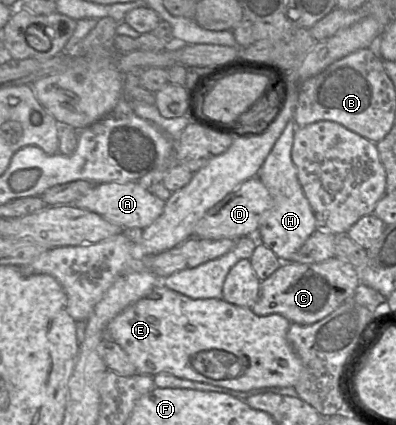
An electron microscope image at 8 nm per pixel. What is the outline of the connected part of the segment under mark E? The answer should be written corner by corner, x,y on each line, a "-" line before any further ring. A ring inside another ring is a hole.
156,286
146,296
129,305
117,314
108,323
106,331
127,353
129,359
137,370
136,374
154,376
161,372
168,372
180,378
206,382
236,391
249,391
263,387
294,387
297,383
301,374
301,361
288,341
288,330
290,325
291,322
280,314
259,316
255,314
251,308
229,303
223,298
193,299
167,288
166,286

